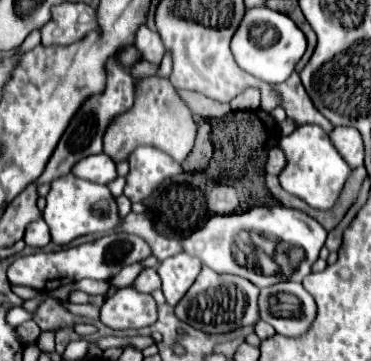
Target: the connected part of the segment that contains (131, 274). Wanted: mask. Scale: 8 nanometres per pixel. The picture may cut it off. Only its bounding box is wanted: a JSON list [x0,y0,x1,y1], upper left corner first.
[112,255,160,287]

